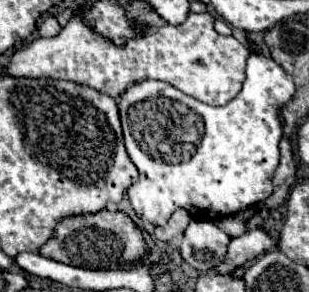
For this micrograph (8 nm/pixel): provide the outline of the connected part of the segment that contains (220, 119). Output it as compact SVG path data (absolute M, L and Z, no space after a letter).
M251 53L247 59L247 77L241 93L223 107L205 105L157 79L143 79L129 85L119 95L119 115L127 153L139 169L139 181L127 189L135 213L151 225L165 225L171 213L183 207L197 221L217 221L241 207L265 201L273 193L273 173L279 165L279 139L283 135L279 111L293 95L293 77L271 57L257 53Z

